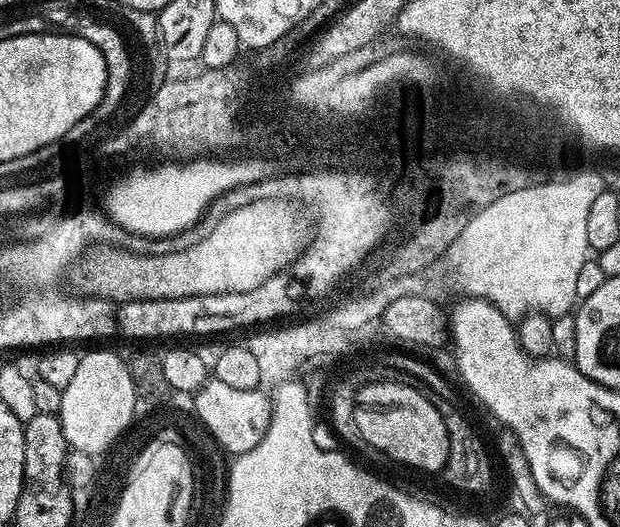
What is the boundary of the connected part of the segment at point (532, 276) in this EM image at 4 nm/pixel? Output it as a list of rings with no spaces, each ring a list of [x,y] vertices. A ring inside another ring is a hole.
[[[577,171],[563,181],[515,189],[480,206],[447,252],[450,283],[466,298],[488,302],[509,321],[517,321],[531,312],[551,319],[568,314],[577,301],[575,280],[579,267],[587,259],[584,219],[599,192],[595,174]]]

